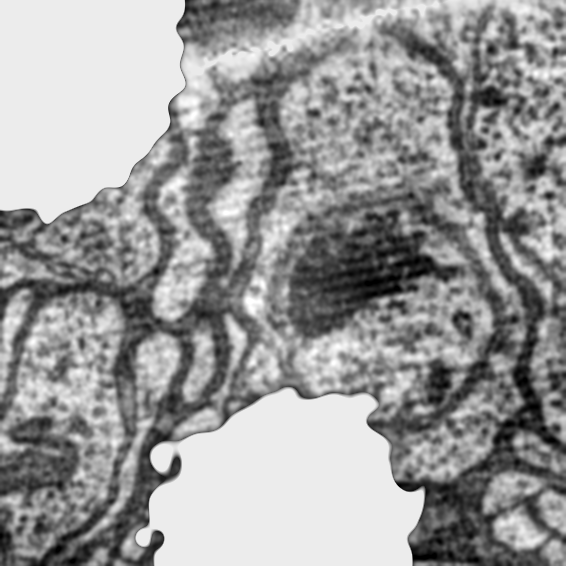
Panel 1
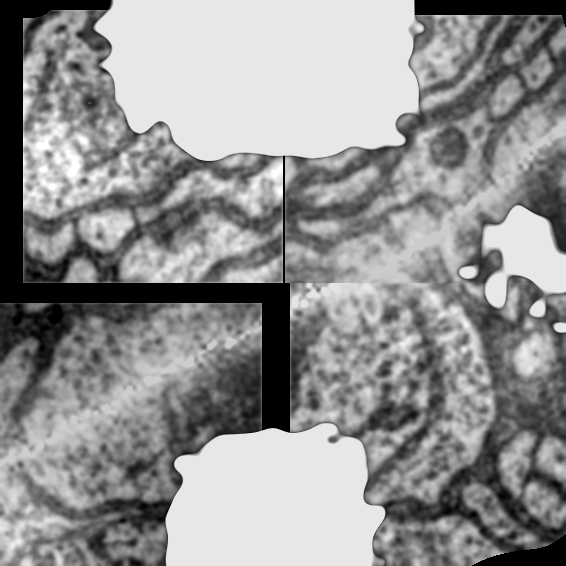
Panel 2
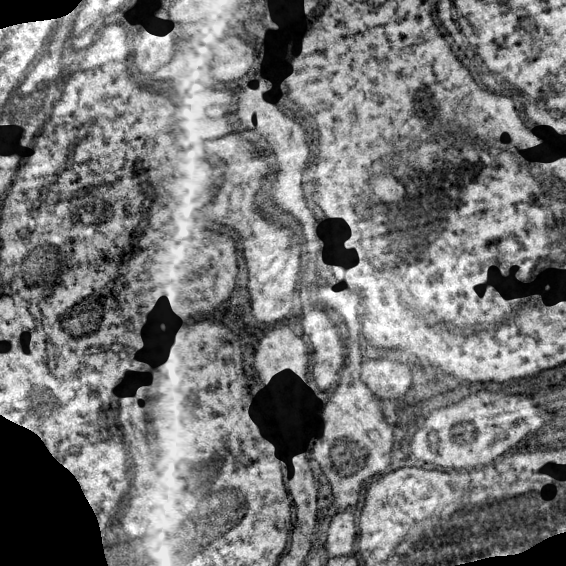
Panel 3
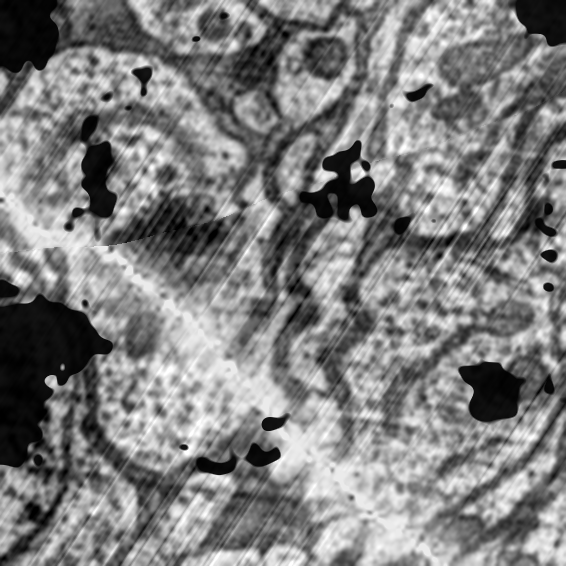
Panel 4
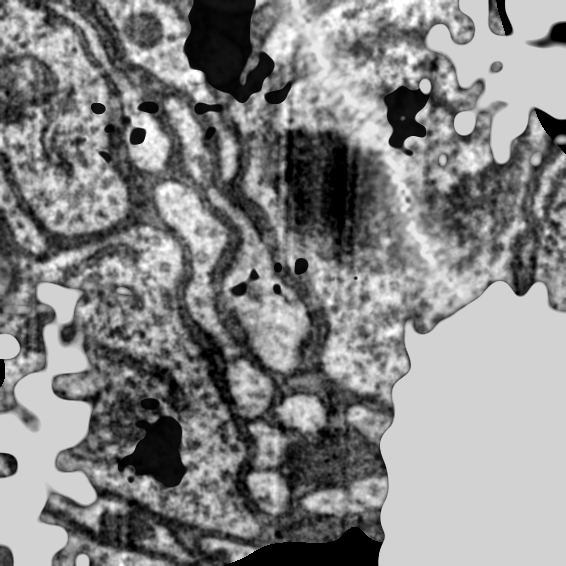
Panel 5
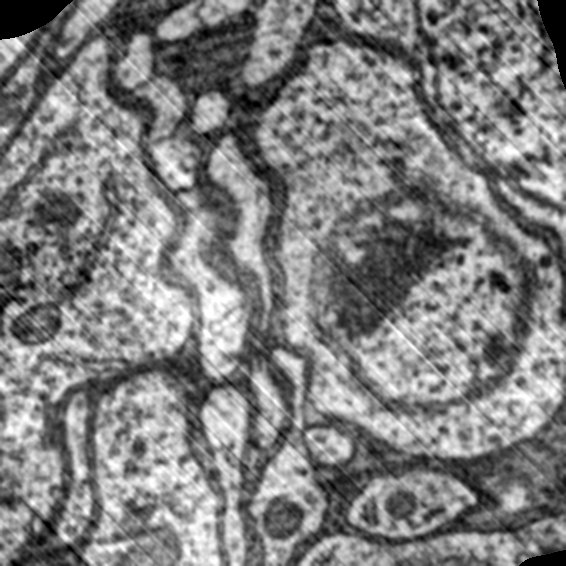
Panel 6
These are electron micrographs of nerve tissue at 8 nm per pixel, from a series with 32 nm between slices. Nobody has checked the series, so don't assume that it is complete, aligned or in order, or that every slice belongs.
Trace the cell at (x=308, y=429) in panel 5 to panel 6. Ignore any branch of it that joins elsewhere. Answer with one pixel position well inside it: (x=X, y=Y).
(x=212, y=109)

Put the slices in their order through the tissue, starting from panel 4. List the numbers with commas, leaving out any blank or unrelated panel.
4, 3, 6, 1, 2, 5

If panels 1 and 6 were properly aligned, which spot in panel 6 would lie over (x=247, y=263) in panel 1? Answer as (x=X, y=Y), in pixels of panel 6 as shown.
(x=276, y=298)

